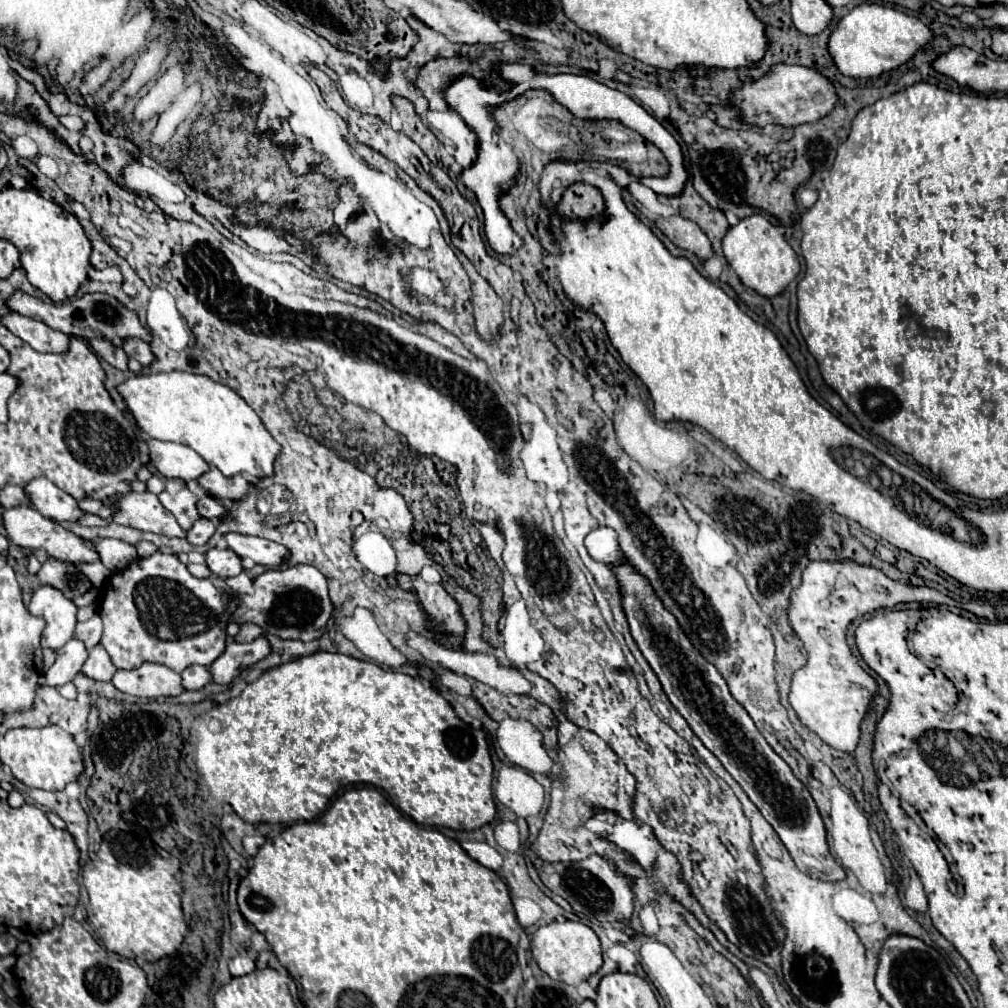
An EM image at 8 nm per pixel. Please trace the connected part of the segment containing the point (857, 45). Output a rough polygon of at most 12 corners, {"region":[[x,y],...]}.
{"region":[[866,2],[839,19],[827,49],[841,75],[903,65],[933,33]]}

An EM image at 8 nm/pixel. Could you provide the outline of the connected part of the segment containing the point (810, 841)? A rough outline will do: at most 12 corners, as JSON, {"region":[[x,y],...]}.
{"region":[[597,527],[631,635],[669,701],[797,867],[841,881],[807,787]]}

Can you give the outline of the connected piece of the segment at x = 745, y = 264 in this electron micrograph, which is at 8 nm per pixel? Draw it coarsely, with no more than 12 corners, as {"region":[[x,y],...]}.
{"region":[[761,213],[723,239],[741,283],[775,297],[801,271]]}

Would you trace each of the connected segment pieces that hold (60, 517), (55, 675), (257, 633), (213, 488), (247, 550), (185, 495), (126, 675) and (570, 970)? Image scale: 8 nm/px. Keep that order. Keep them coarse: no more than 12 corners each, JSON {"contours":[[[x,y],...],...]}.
{"contours":[[[45,477],[23,491],[31,507],[47,519],[77,521],[83,511]],[[67,641],[43,675],[51,687],[69,683],[83,667],[87,649]],[[243,623],[235,635],[237,643],[261,637],[261,631],[253,623]],[[215,467],[197,483],[217,499],[241,499],[249,483]],[[225,533],[231,551],[279,567],[289,551],[269,539]],[[189,489],[177,495],[163,491],[163,507],[183,531],[199,519],[197,495]],[[159,663],[117,671],[111,683],[149,699],[185,691],[181,675]],[[575,921],[531,937],[541,971],[579,985],[603,965],[599,937]]]}

